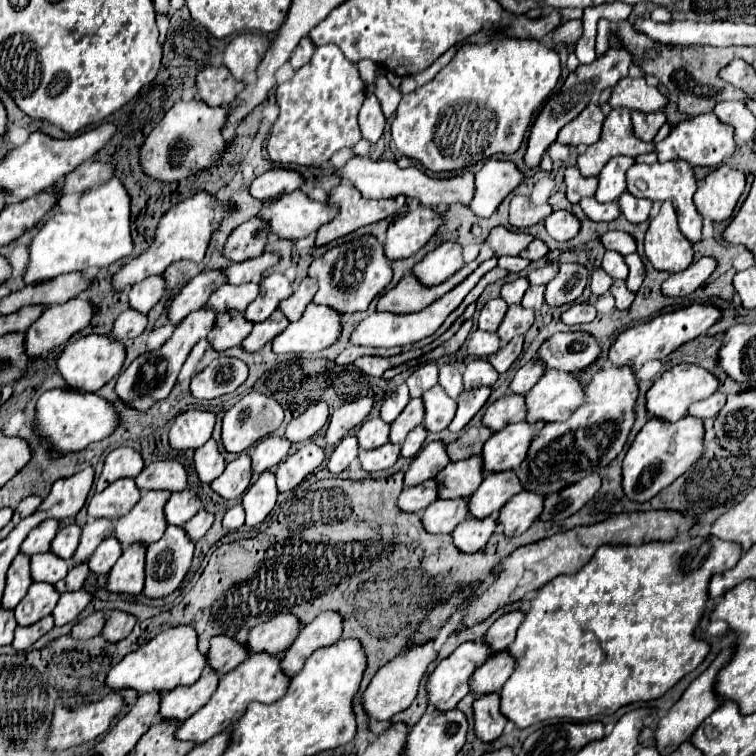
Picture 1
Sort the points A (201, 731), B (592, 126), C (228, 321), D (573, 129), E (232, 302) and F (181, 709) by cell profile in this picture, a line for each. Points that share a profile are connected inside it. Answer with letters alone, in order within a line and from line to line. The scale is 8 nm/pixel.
A
B D
C
E
F

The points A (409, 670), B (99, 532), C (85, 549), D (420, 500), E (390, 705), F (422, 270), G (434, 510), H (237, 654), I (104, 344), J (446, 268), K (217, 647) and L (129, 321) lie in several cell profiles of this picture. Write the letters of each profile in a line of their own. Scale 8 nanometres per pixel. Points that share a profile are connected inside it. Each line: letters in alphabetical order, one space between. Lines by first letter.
A E
B C
D
F J
G
H K
I
L

